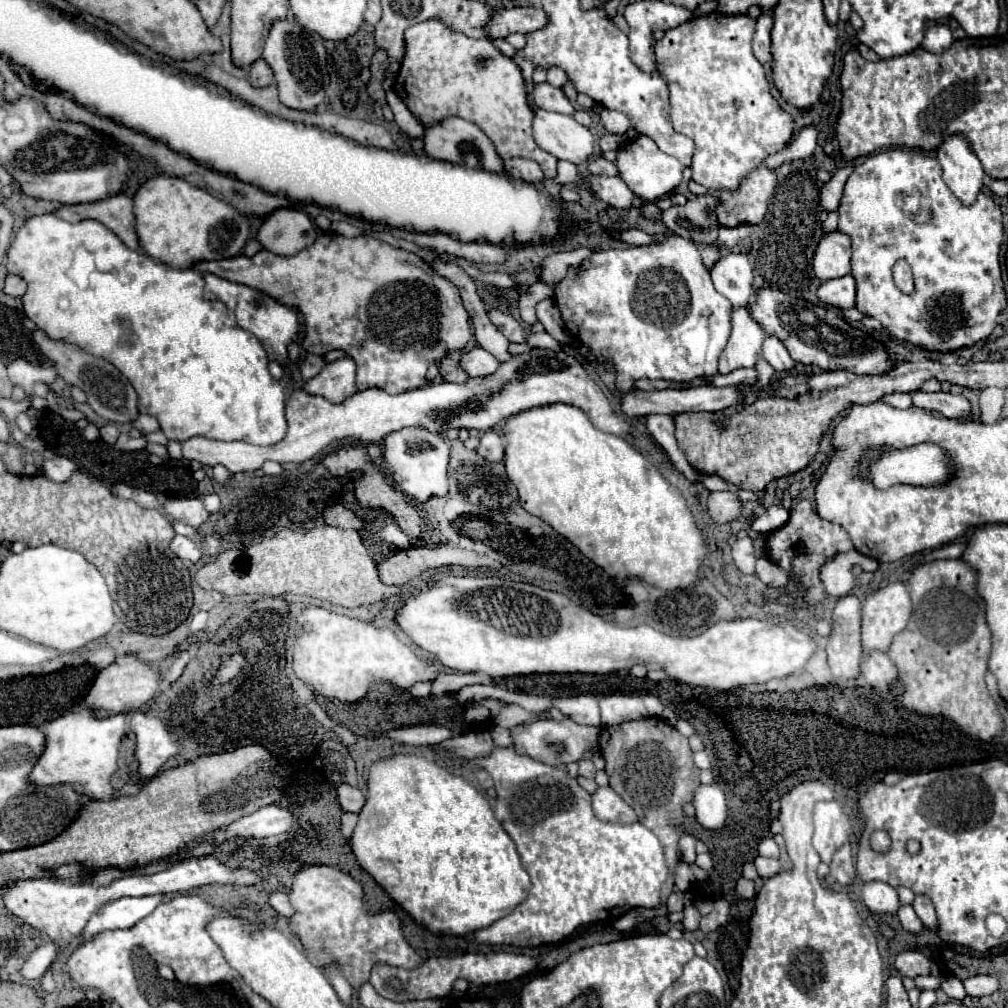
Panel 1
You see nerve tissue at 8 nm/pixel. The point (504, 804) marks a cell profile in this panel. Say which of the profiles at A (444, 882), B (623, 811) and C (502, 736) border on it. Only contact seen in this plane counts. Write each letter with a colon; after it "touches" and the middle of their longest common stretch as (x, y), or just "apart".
A: touches (522, 868)
B: touches (605, 820)
C: touches (502, 746)

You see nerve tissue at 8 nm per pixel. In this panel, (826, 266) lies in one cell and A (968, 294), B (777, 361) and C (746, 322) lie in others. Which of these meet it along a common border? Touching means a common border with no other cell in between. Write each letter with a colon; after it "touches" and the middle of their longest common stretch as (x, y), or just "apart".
A: touches (850, 247)
B: apart
C: apart

